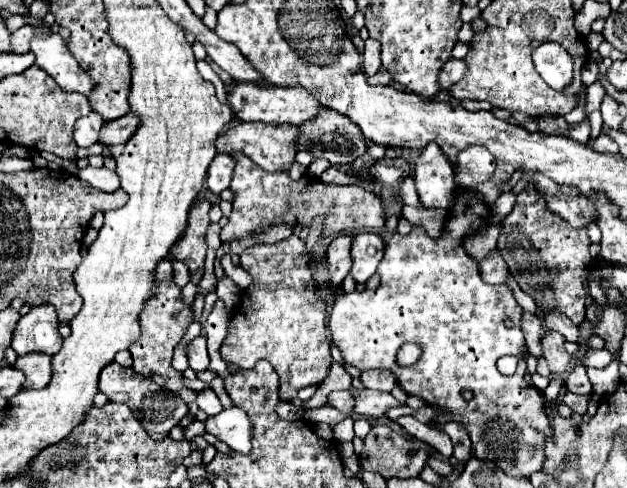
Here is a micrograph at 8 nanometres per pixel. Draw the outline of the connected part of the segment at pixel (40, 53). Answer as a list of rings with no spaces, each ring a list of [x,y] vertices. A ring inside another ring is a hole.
[[[47,33],[45,37],[35,37],[31,51],[35,53],[35,63],[45,69],[65,91],[77,91],[89,95],[93,89],[91,77],[77,65],[75,57],[69,53],[63,37],[57,33]]]

